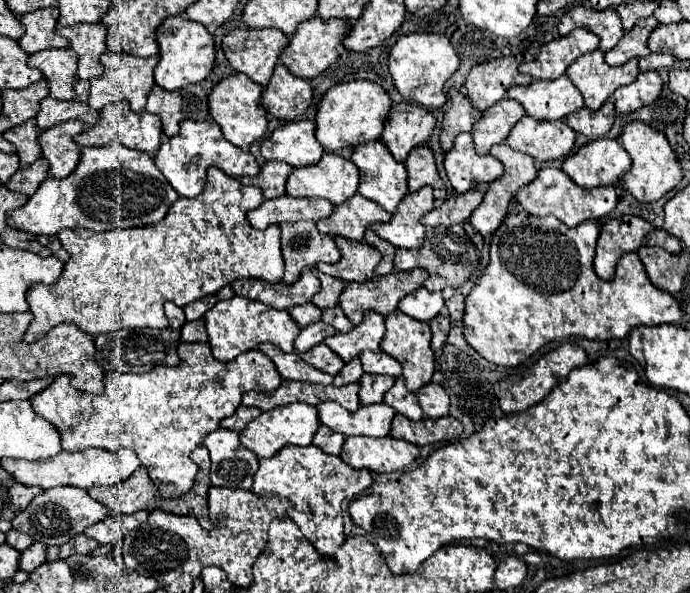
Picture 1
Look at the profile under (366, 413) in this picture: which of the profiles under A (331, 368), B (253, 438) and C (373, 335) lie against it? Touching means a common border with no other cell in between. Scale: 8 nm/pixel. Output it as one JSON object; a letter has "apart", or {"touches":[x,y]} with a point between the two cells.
{"A":"apart","B":{"touches":[317,416]},"C":"apart"}

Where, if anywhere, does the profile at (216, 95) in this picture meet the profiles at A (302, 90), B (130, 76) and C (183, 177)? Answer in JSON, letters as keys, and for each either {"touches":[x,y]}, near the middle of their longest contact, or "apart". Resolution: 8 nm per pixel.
{"A":{"touches":[262,105]},"B":"apart","C":{"touches":[225,138]}}

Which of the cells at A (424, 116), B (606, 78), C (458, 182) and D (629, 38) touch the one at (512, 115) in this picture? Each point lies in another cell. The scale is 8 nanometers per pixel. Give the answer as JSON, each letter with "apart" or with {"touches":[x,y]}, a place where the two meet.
{"A":"apart","B":"apart","C":{"touches":[475,148]},"D":"apart"}

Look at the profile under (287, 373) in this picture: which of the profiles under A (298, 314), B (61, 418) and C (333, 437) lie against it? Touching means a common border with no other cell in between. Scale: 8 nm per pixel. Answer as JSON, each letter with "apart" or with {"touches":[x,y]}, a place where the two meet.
{"A":"apart","B":{"touches":[272,362]},"C":"apart"}

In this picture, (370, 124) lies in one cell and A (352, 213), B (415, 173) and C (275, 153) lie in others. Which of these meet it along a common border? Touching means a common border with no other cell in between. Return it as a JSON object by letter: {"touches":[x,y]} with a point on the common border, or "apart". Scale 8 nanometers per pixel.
{"A":"apart","B":"apart","C":{"touches":[317,139]}}

